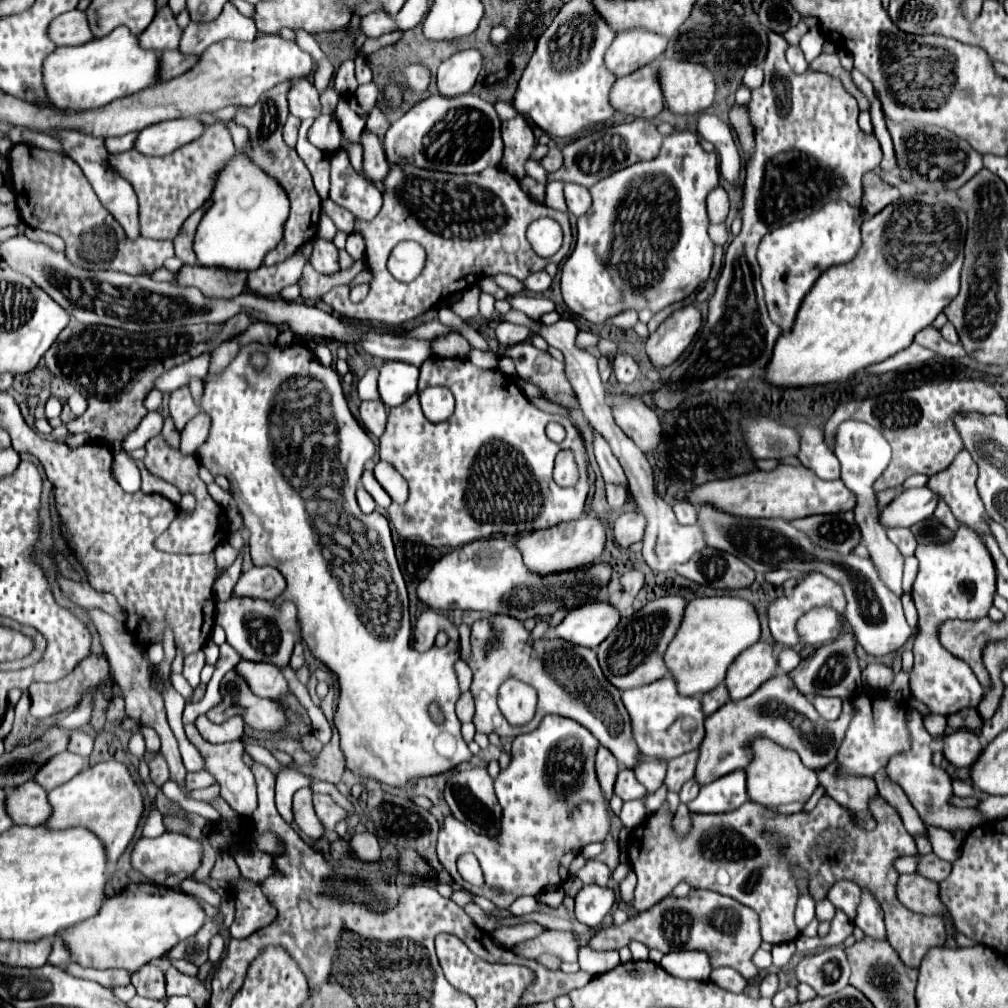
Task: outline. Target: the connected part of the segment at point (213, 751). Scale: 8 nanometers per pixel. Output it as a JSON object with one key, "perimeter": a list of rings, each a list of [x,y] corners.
{"perimeter":[[[194,723],[184,725],[184,731],[186,731],[190,743],[200,749],[200,753],[202,753],[202,757],[204,757],[204,761],[206,761],[208,773],[212,773],[212,775],[216,777],[216,781],[220,783],[220,797],[222,797],[240,817],[248,817],[248,815],[256,809],[256,781],[254,781],[252,771],[242,763],[244,745],[242,745],[240,741],[212,745],[212,743],[208,743],[208,741],[202,739],[202,735],[198,733],[198,729],[196,729]]]}

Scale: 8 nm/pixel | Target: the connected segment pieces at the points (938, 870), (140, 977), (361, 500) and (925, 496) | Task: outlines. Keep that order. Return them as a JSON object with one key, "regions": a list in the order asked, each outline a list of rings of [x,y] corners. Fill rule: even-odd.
{"regions":[[[[930,853],[930,855],[922,857],[922,861],[918,865],[918,873],[932,879],[932,881],[944,881],[948,877],[948,873],[950,873],[950,867],[952,867],[950,863],[942,861],[934,853]]],[[[146,963],[138,971],[130,973],[130,983],[136,987],[136,993],[140,997],[150,999],[164,999],[164,971],[156,963]]],[[[358,487],[358,491],[356,491],[356,497],[358,497],[358,505],[360,505],[362,513],[372,513],[372,511],[376,509],[376,503],[374,503],[374,499],[368,495],[368,491],[366,491],[364,487]]],[[[928,487],[906,489],[890,503],[890,507],[882,511],[880,521],[886,527],[910,527],[918,521],[928,519],[940,499],[942,497]]]]}

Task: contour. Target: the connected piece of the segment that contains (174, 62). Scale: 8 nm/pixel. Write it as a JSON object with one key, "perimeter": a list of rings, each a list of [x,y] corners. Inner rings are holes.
{"perimeter":[[[164,51],[162,53],[164,59],[164,75],[162,79],[174,79],[182,73],[186,73],[188,69],[192,69],[196,65],[196,61],[200,59],[200,55],[184,55],[182,51]]]}

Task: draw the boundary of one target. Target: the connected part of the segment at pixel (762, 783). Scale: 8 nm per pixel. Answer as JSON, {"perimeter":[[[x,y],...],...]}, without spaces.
{"perimeter":[[[756,739],[754,751],[756,751],[756,759],[752,759],[752,767],[746,769],[748,795],[754,803],[760,803],[768,809],[794,803],[794,801],[806,803],[812,797],[812,793],[818,789],[820,783],[816,771],[804,767],[800,755],[796,755],[794,751],[776,747],[776,743],[772,743],[770,739]]]}

